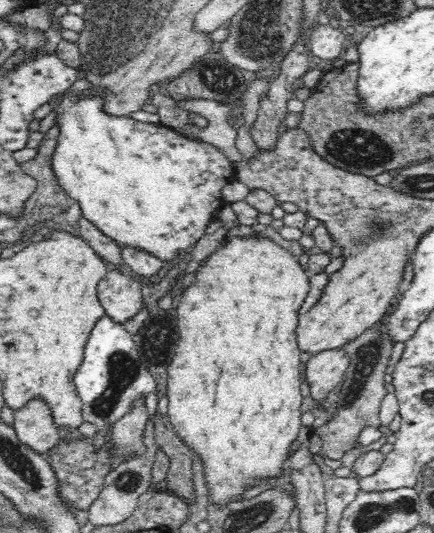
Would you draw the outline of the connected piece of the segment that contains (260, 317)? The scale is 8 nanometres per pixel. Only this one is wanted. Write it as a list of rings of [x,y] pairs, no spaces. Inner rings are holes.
[[[231,237],[225,239],[224,243],[206,260],[203,265],[196,270],[196,278],[190,281],[190,286],[184,289],[178,310],[178,344],[175,344],[172,360],[167,365],[167,397],[168,411],[167,416],[172,426],[175,428],[178,437],[193,452],[196,452],[203,464],[203,476],[207,490],[209,490],[209,502],[224,508],[226,504],[234,502],[236,496],[244,494],[252,486],[264,485],[270,480],[277,480],[281,483],[285,479],[282,477],[284,468],[288,466],[288,452],[292,448],[292,443],[300,434],[300,418],[302,418],[302,394],[300,393],[300,352],[297,341],[297,324],[299,321],[299,311],[310,291],[309,272],[304,271],[298,263],[298,258],[278,246],[272,240],[261,237]]]

